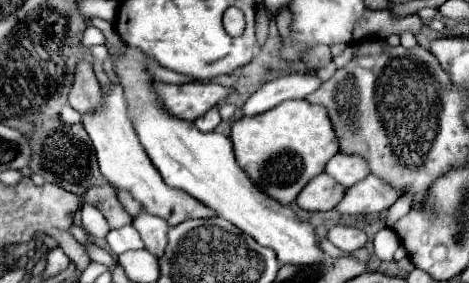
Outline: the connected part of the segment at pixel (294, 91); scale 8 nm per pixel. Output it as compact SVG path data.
M314 73L306 75L286 75L278 77L270 83L264 83L242 107L242 117L254 117L272 107L280 105L286 99L306 99L306 95L314 93L320 87L320 79Z

